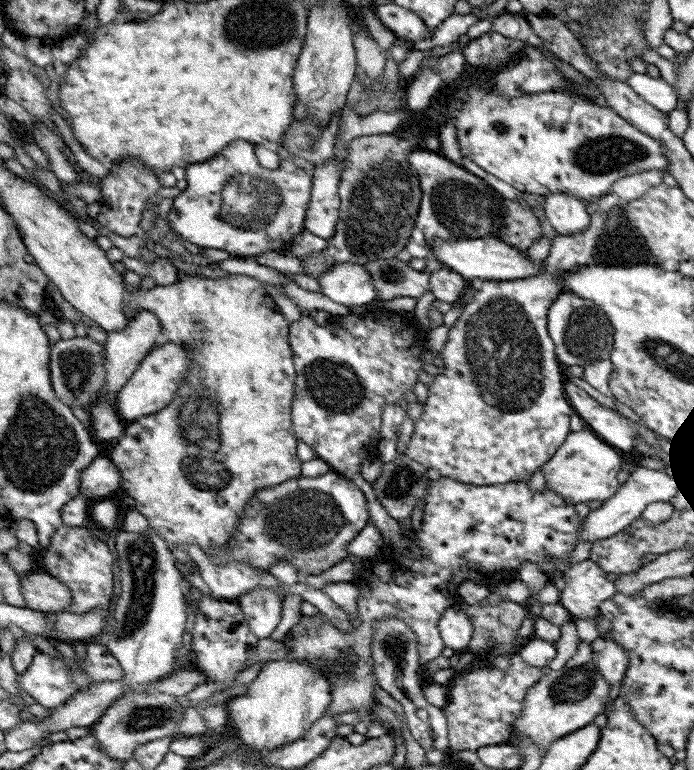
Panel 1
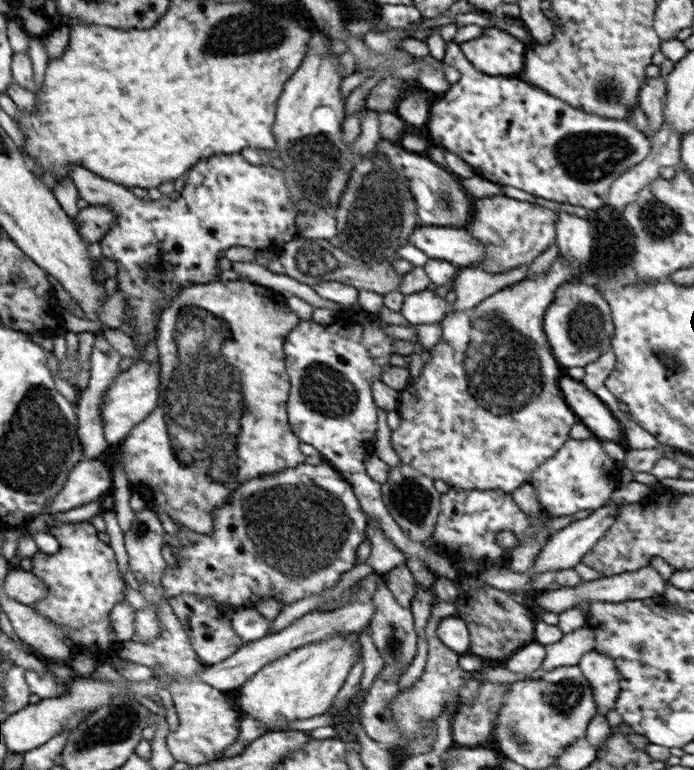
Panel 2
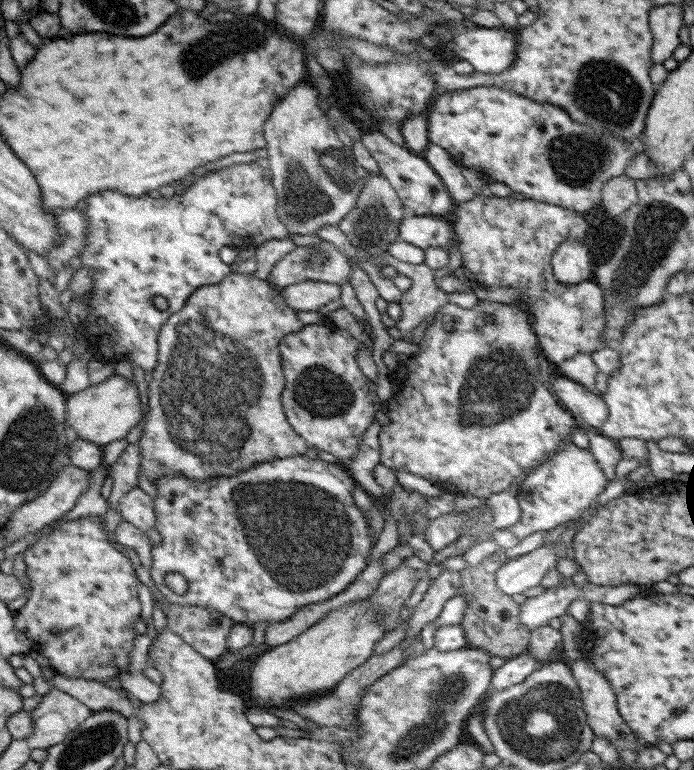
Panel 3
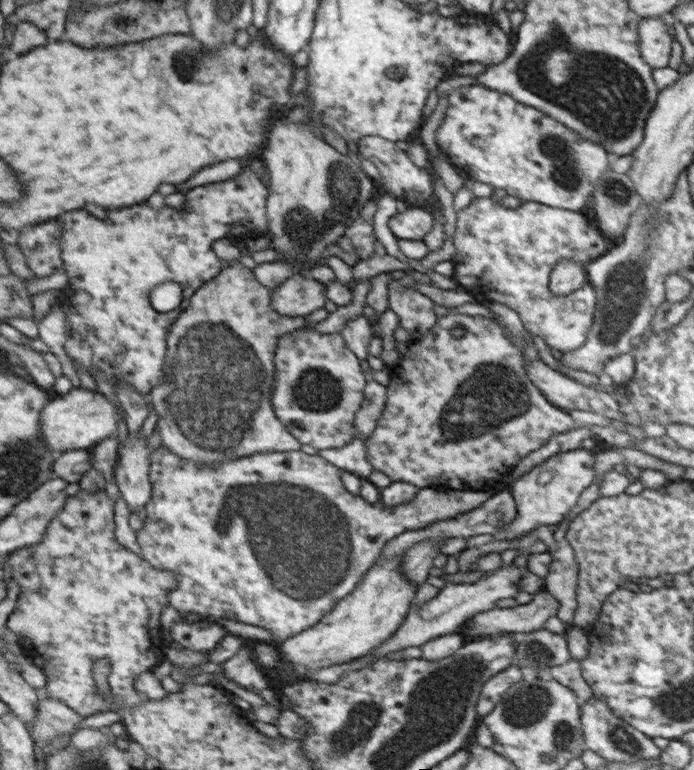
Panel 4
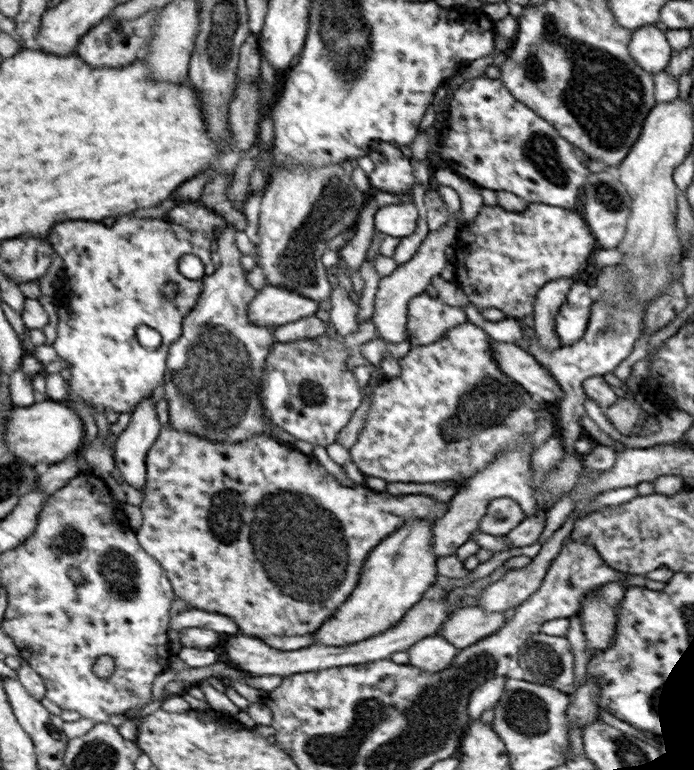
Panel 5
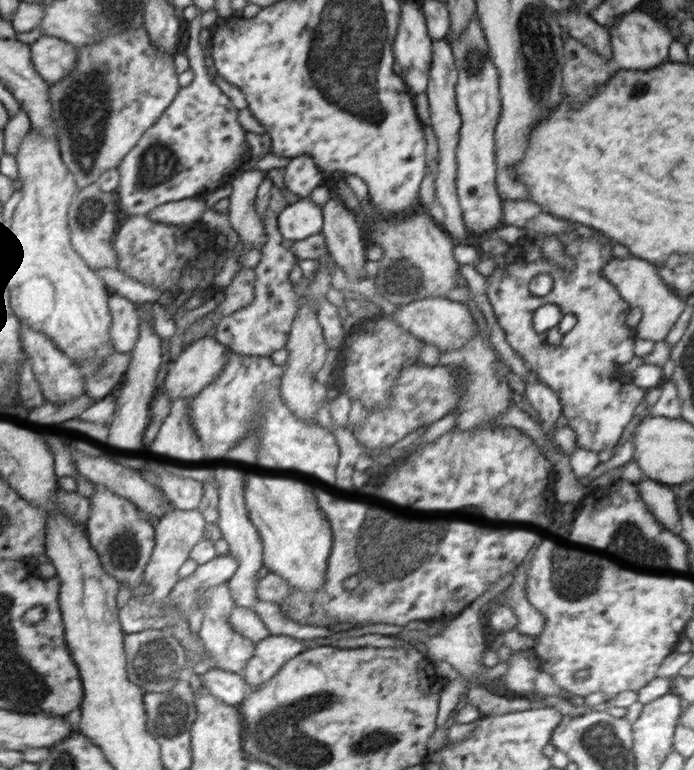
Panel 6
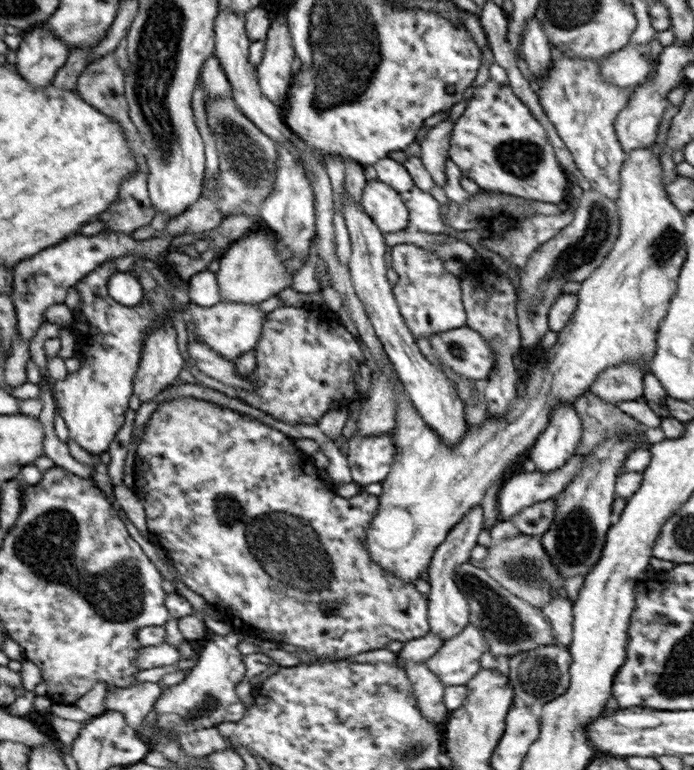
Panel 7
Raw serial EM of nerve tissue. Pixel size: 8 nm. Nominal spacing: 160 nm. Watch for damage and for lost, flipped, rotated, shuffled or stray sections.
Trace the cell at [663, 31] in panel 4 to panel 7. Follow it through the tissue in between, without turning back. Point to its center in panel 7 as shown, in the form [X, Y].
[628, 67]

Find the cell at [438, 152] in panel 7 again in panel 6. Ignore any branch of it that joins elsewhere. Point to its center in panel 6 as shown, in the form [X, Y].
[243, 219]

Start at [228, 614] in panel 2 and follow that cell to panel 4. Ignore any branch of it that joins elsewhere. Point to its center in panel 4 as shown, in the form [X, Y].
[200, 633]

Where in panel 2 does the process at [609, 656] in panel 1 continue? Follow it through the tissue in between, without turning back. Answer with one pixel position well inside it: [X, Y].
[600, 670]

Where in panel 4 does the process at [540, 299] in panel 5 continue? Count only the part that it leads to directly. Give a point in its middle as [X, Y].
[567, 277]

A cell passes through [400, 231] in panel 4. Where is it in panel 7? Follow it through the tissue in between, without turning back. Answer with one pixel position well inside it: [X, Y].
[385, 206]

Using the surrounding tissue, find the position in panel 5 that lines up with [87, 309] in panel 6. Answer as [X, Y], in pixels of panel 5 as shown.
[603, 297]

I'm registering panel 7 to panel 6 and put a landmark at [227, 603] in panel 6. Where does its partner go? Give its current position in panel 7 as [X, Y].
[468, 613]

